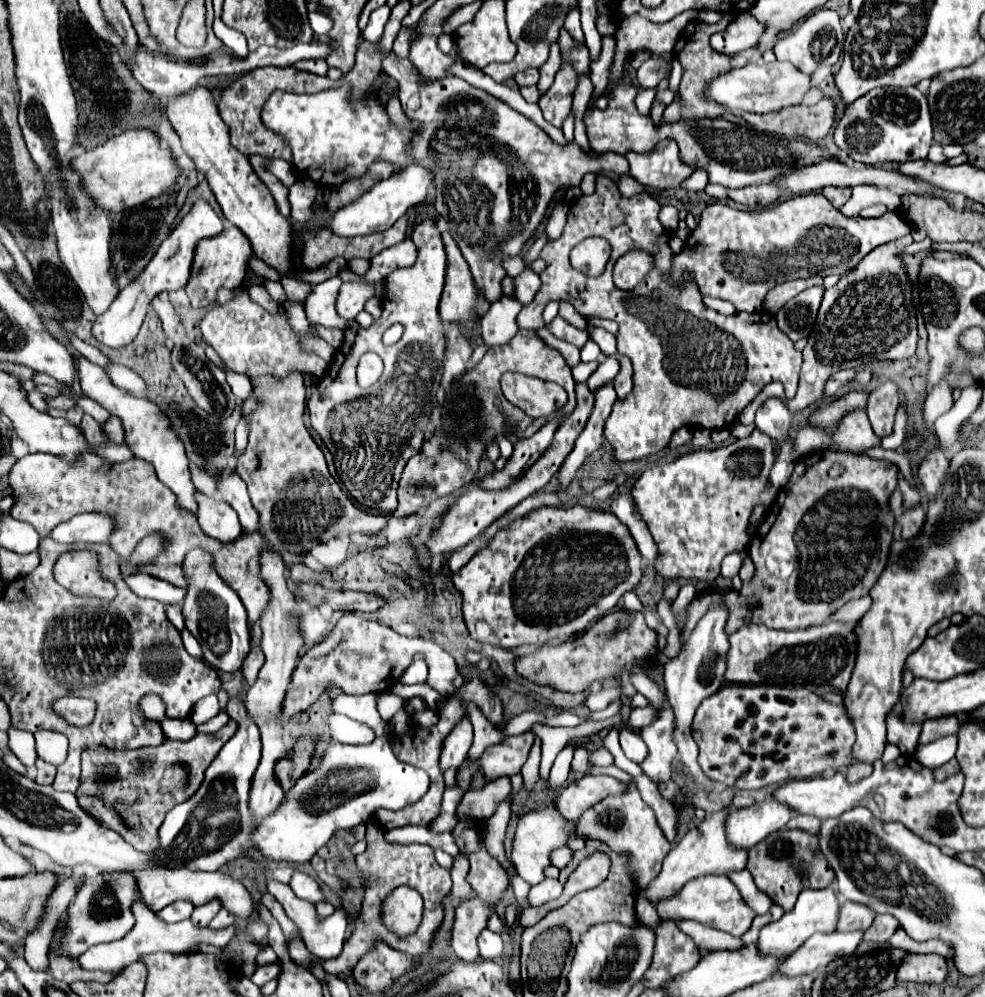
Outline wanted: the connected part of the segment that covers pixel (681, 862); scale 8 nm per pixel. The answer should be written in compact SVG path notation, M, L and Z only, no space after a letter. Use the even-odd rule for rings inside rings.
M728 809L724 811L718 811L718 813L706 813L704 821L690 829L678 845L674 845L674 849L666 855L664 859L664 865L662 865L662 871L660 875L650 881L646 887L644 887L644 897L650 901L650 903L658 903L660 899L666 899L666 897L672 897L672 893L680 891L690 879L694 877L700 877L700 875L728 875L732 871L742 871L746 869L746 861L748 861L748 851L744 849L732 849L724 837L724 817L728 815Z

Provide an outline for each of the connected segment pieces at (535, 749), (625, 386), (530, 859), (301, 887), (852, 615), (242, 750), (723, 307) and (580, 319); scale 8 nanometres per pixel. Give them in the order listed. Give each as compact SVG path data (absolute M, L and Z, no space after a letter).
M536 737L536 739L534 739L534 745L532 745L532 749L530 749L530 757L528 757L528 761L524 763L524 767L522 767L522 779L524 779L524 789L526 789L526 791L532 791L532 787L534 787L536 781L540 779L540 777L538 777L540 747L542 747L542 741L540 741L540 737Z
M616 355L616 359L620 361L620 371L614 377L614 389L616 389L618 397L624 399L632 391L632 363L624 355Z
M542 805L540 811L530 811L518 821L516 837L512 843L512 863L518 869L518 875L524 877L530 885L536 885L544 879L542 869L548 865L548 857L556 847L564 847L568 841L568 833L564 831L562 815L556 811L554 805Z
M300 871L294 873L294 877L290 881L290 887L297 897L314 904L322 902L318 901L320 895L316 895L316 893L322 893L322 897L324 897L321 887L318 887L318 883L316 883L316 879L312 879L312 877L308 877L306 873L300 873Z
M860 597L860 599L852 599L848 601L844 607L840 607L836 613L830 615L830 619L836 619L836 621L842 621L842 623L856 623L862 613L866 613L870 607L870 597Z
M230 697L226 713L230 717L242 717L238 733L220 749L212 765L206 769L206 777L186 803L176 805L160 827L160 847L152 853L162 865L188 867L200 871L216 871L230 859L240 857L246 849L252 849L254 825L248 811L248 789L252 775L260 761L260 731L252 721L246 721L244 703L238 697Z
M704 297L704 305L708 305L710 309L722 313L722 315L734 315L736 307L728 301L720 301L720 299L712 299L712 297Z
M561 301L561 309L559 309L558 314L578 329L584 330L587 328L587 321L568 301Z

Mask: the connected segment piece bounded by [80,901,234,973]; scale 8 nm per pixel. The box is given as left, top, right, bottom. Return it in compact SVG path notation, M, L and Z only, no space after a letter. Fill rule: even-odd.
M134 901L132 903L132 911L138 911L138 921L136 921L134 929L130 933L126 933L118 941L104 943L104 945L94 945L86 953L82 953L80 955L80 963L84 965L84 969L90 969L90 971L98 969L98 971L118 973L124 967L128 967L130 963L136 963L138 957L144 955L144 953L156 953L158 949L166 949L170 953L188 953L196 945L196 941L210 943L210 945L216 945L216 947L224 947L234 935L234 927L226 927L226 929L218 929L218 931L214 931L214 929L196 929L190 919L166 925L166 923L158 921L154 917L154 913L150 913L150 909L144 907L142 901Z

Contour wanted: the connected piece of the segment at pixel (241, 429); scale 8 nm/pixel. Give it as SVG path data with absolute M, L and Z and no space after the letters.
M242 415L242 419L240 419L240 421L238 421L238 425L236 425L236 451L234 451L234 459L238 459L240 451L246 447L248 433L250 433L248 419L246 419L246 415Z

